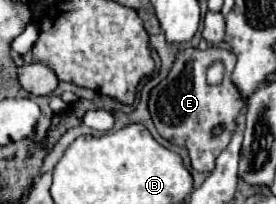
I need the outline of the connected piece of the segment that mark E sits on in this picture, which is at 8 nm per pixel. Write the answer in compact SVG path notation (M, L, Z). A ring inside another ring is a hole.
M209 47L207 51L181 49L167 79L161 81L151 91L151 97L149 97L149 111L151 111L153 123L159 131L159 135L175 145L183 143L183 147L189 151L191 167L199 173L209 173L213 169L211 161L215 161L215 157L231 141L233 129L235 129L235 119L245 105L239 89L231 81L233 67L235 67L235 55L227 49L221 49L221 47ZM215 61L225 65L225 79L221 85L207 83L207 69ZM215 125L225 127L223 135L211 137L211 127L215 127Z

